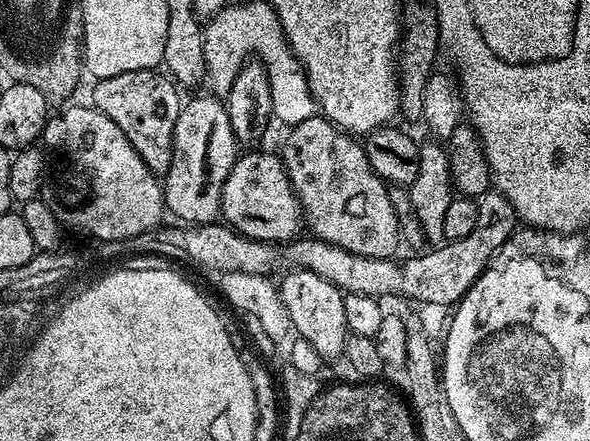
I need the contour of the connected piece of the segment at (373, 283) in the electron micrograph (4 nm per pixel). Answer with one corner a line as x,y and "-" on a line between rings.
491,189
488,190
485,199
486,202
491,202
491,212
482,216
479,226
473,229
473,233
469,233
469,237
452,239
442,245
432,246
427,249
431,251
425,252
424,255
415,255
404,263
395,263
394,258
366,259
335,247
332,243
310,241
311,243
303,243
299,247
299,259
303,262
300,264
306,270
317,273
317,277
325,277
325,281
329,281
348,295
400,295
403,299
416,299
419,303
436,303
439,307
445,306
446,303
458,304
464,293
487,270
494,260
491,258
494,255
496,258
497,252
511,238
517,227
515,211
507,204
504,195

